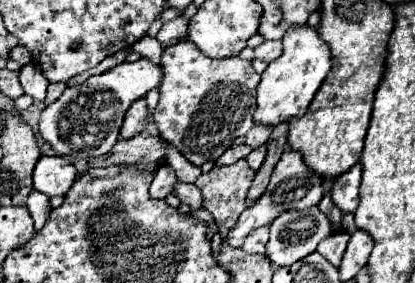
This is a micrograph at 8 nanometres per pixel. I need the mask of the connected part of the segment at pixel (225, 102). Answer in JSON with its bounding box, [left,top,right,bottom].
[154,40,260,166]

